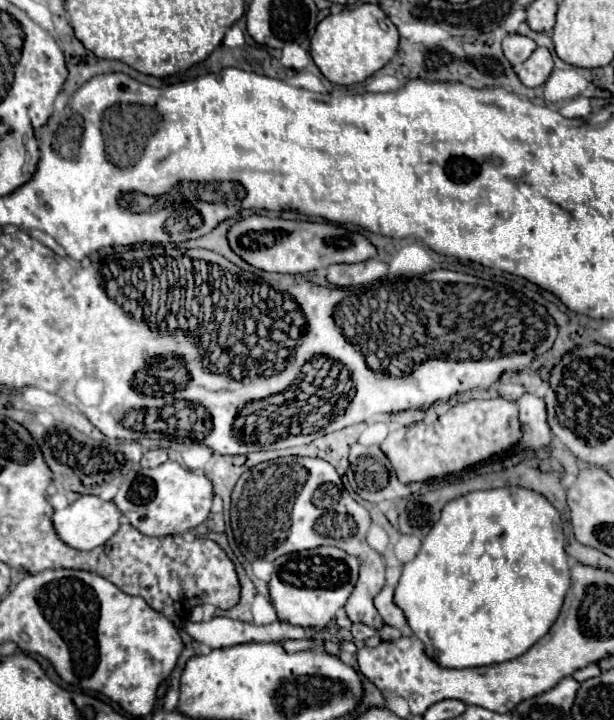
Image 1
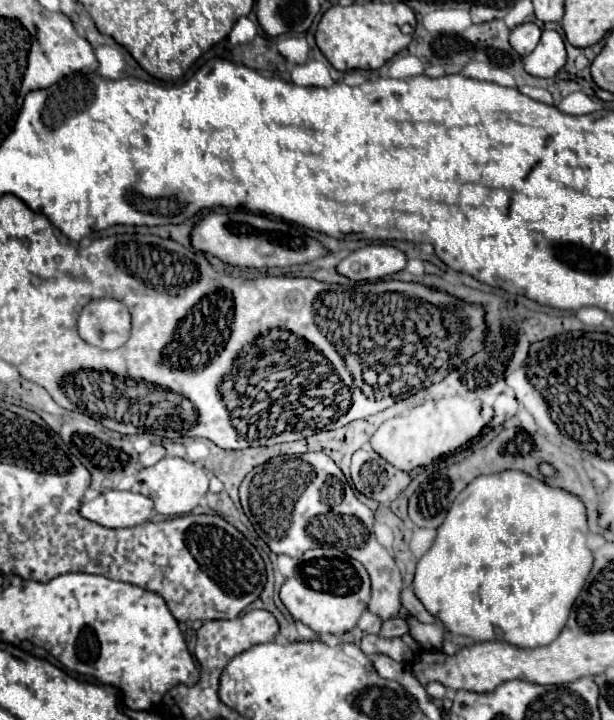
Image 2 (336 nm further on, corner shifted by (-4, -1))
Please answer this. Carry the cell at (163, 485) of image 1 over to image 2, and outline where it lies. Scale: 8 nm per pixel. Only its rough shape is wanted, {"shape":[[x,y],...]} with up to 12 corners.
{"shape":[[166,456],[132,492],[158,514],[190,514],[208,492],[200,464]]}

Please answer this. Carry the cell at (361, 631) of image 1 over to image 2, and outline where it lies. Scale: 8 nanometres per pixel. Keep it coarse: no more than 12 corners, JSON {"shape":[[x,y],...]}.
{"shape":[[392,618],[382,624],[380,636],[396,638],[408,632],[404,618]]}

